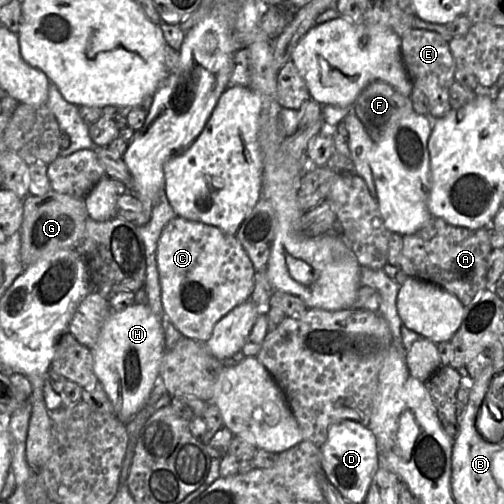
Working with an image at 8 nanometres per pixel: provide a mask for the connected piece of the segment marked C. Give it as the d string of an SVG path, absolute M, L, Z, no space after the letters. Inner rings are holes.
M179 216L163 229L157 246L161 301L166 317L185 338L208 341L217 322L250 299L254 269L235 235Z

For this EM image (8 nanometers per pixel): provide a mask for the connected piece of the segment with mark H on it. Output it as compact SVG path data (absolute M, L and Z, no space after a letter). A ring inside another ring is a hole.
M134 303L119 311L111 311L91 349L94 374L110 400L115 415L127 422L144 406L159 380L165 352L162 321L148 305Z

